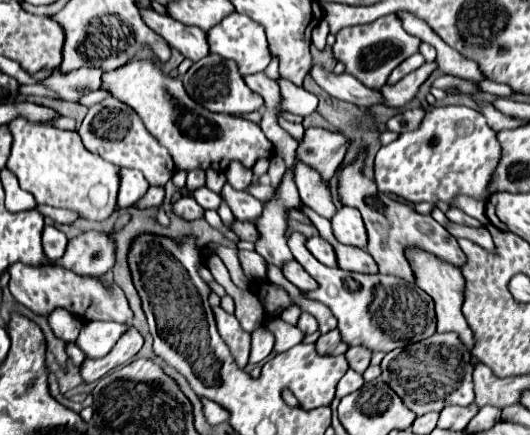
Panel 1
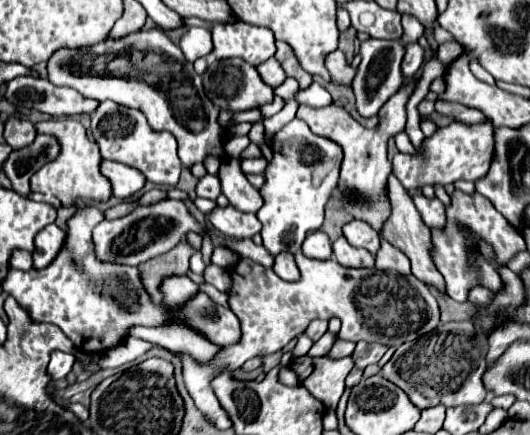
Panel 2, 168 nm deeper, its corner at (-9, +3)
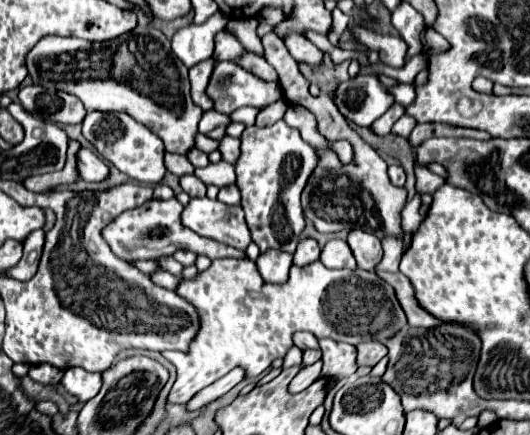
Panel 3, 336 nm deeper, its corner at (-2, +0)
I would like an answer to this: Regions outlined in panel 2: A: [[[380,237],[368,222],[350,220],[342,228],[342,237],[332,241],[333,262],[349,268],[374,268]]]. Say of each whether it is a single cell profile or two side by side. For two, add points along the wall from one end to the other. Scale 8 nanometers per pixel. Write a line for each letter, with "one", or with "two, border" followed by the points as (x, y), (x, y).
A: two, border (342, 237), (354, 247), (363, 247), (374, 254)

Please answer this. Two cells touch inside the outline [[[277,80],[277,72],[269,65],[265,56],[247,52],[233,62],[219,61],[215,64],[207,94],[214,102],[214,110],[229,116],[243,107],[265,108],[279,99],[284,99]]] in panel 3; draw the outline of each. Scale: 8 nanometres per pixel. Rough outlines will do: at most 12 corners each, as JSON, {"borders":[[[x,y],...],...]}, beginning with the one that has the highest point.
{"borders":[[[252,52],[237,57],[234,63],[263,81],[277,81],[275,69],[265,56]],[[237,63],[215,64],[207,94],[228,116],[284,99]]]}

